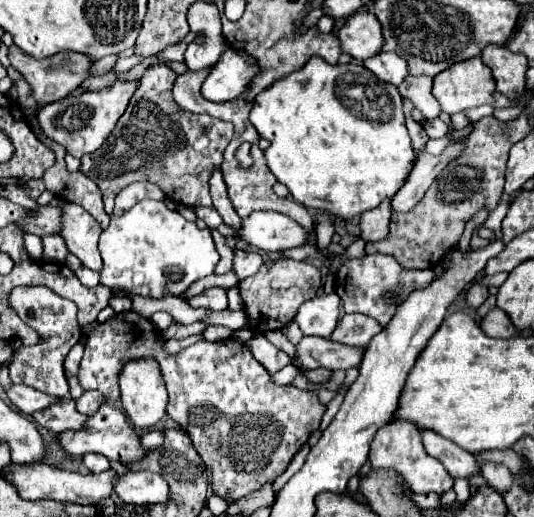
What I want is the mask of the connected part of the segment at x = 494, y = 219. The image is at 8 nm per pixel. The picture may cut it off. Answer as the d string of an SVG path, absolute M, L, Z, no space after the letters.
M501 201L499 207L497 207L497 209L487 217L487 221L485 221L483 225L479 225L479 227L485 227L485 229L489 229L489 231L493 231L493 233L501 231L501 221L503 221L507 209L509 209L509 203L507 203L507 201Z

